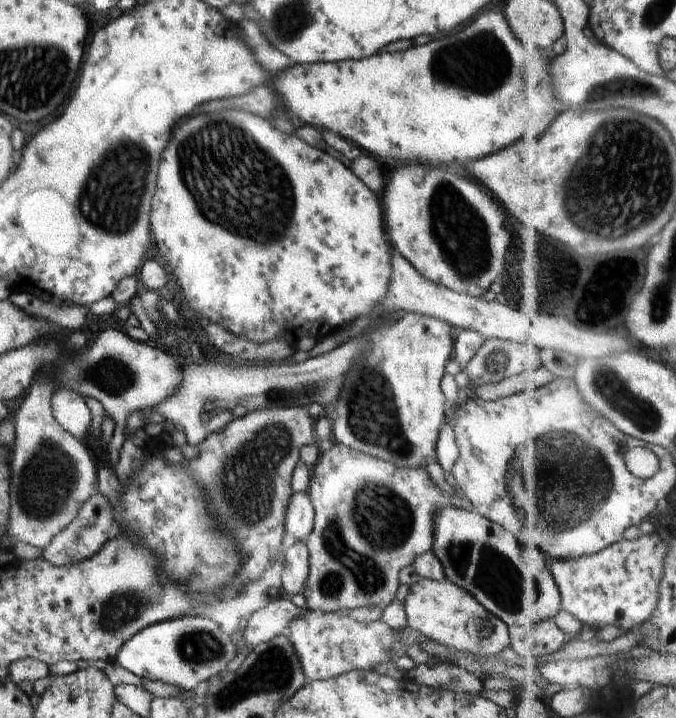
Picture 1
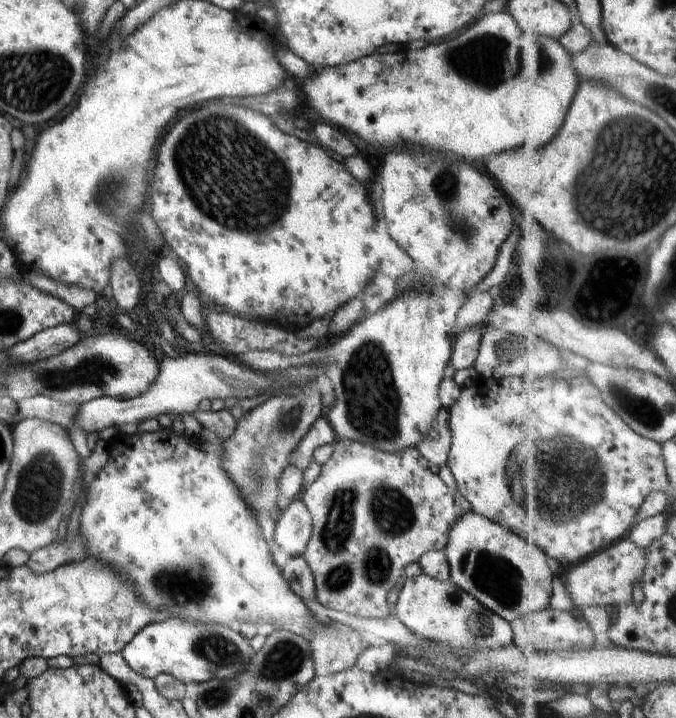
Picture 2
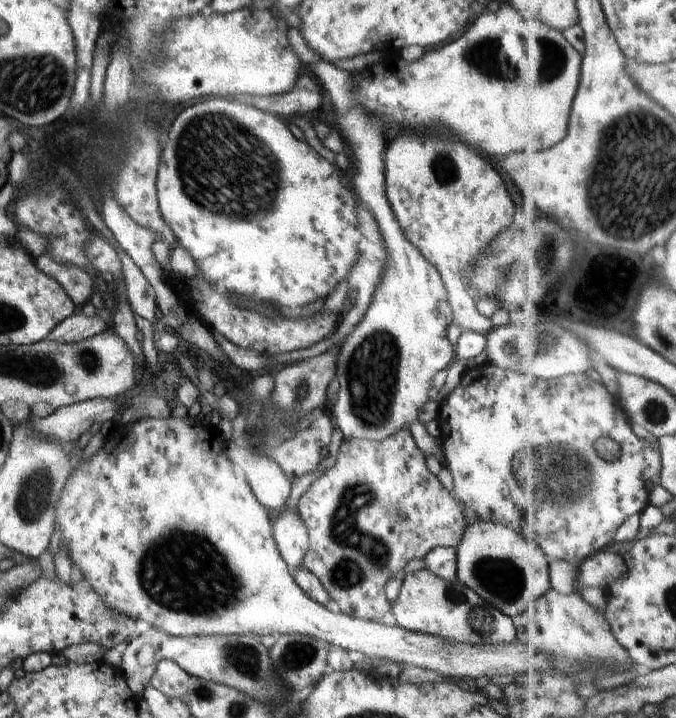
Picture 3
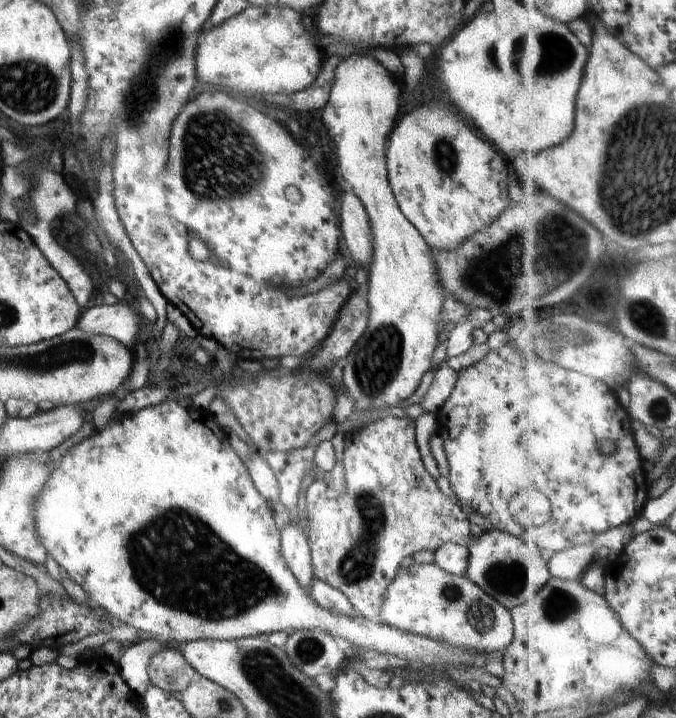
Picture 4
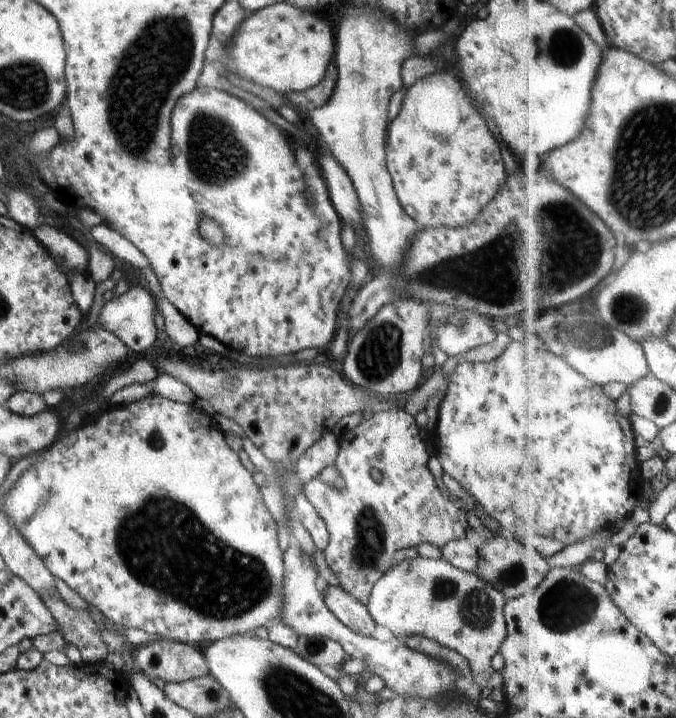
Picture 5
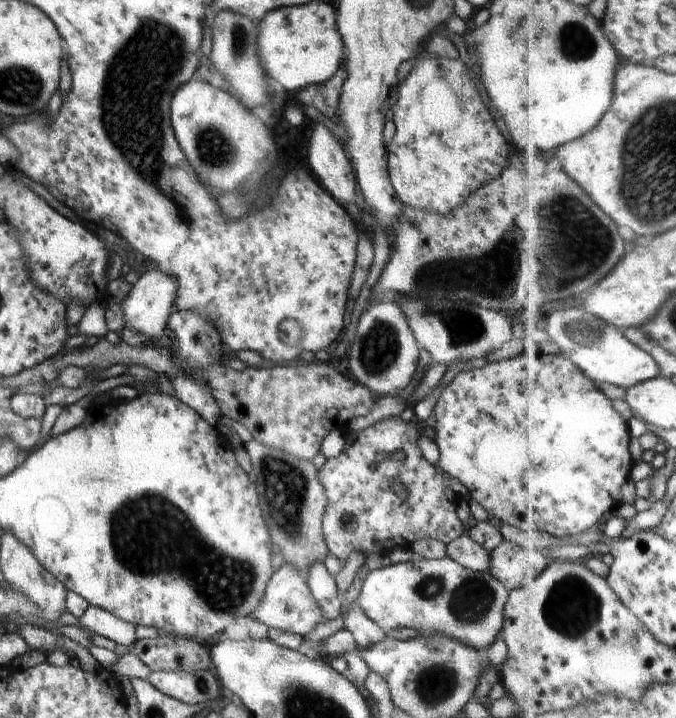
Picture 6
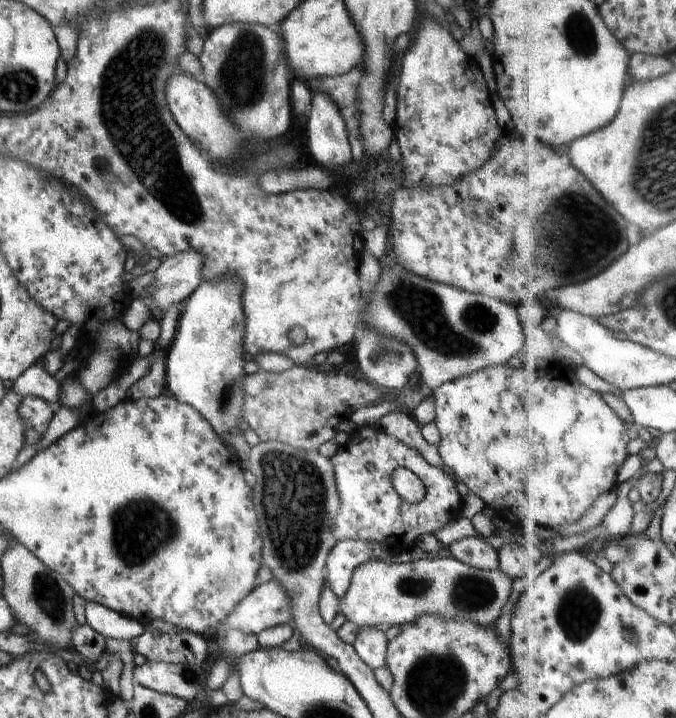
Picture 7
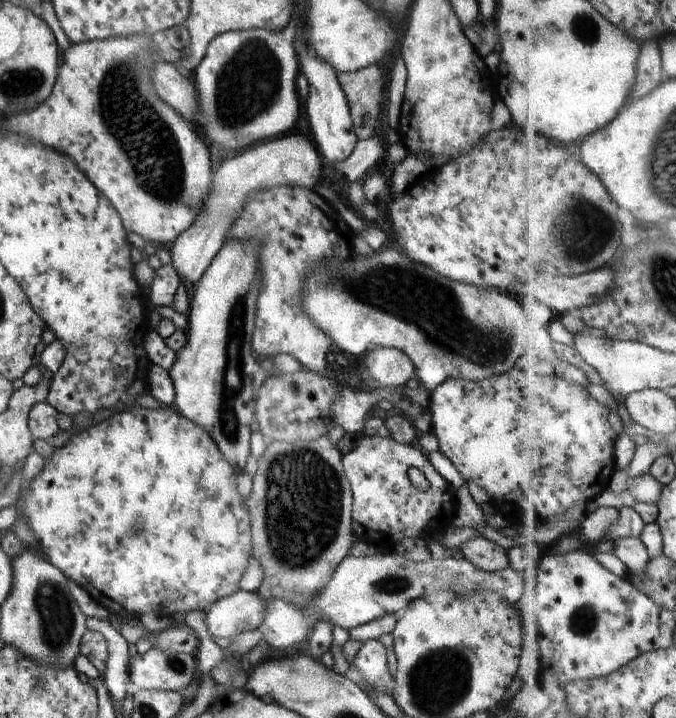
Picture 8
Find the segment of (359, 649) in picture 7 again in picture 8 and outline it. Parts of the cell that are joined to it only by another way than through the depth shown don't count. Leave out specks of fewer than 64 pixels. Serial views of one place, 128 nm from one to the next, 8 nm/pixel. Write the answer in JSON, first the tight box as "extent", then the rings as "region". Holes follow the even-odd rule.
{"extent":[351,639,394,695],"region":[[[377,639],[364,641],[351,664],[358,668],[362,681],[368,687],[391,695],[394,680],[387,668],[387,648]]]}

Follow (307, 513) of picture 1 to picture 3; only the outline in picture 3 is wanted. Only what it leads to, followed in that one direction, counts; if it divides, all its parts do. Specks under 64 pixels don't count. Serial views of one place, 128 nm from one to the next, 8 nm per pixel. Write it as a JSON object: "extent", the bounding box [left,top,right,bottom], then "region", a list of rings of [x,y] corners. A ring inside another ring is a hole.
{"extent":[273,508,309,573],"region":[[[285,508],[276,514],[273,523],[274,542],[289,572],[294,573],[300,566],[309,549],[309,534],[306,524],[295,510]]]}

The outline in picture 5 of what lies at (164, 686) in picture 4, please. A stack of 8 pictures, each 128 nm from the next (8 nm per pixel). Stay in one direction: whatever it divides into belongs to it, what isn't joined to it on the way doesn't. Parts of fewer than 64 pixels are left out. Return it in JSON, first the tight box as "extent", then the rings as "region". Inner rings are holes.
{"extent":[132,640,209,683],"region":[[[155,640],[148,645],[136,648],[132,651],[132,656],[137,670],[148,677],[156,677],[165,683],[191,681],[194,678],[209,675],[202,647],[195,645],[175,641]]]}

